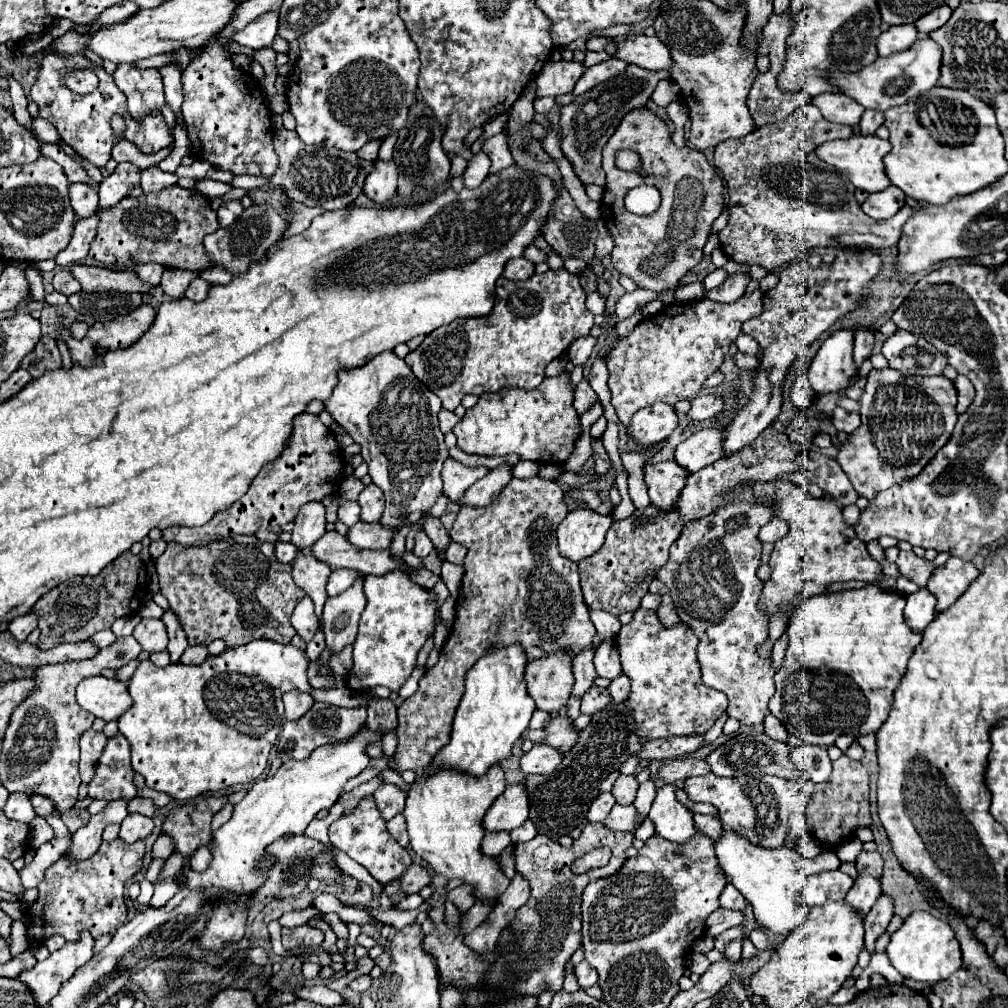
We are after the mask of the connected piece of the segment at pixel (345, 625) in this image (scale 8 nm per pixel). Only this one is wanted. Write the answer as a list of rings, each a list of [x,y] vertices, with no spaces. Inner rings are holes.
[[[364,576],[356,578],[354,584],[344,590],[342,594],[328,598],[324,604],[324,634],[326,634],[326,646],[332,648],[332,652],[342,650],[344,646],[352,644],[358,632],[358,620],[366,606],[366,596],[362,590]]]

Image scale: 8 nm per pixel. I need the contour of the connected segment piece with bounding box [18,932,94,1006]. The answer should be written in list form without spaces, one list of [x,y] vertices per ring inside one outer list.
[[[82,932],[82,938],[76,944],[66,942],[58,952],[50,954],[44,962],[36,962],[34,968],[24,970],[18,976],[18,980],[24,982],[28,990],[34,994],[36,1006],[44,1006],[56,996],[60,984],[72,978],[76,968],[84,966],[92,958],[92,948],[92,936],[88,936],[88,932]]]

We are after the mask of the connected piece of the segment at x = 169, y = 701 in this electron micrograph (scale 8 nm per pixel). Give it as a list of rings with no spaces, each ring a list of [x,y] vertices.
[[[252,640],[244,646],[238,646],[238,648],[228,648],[224,654],[220,656],[210,656],[206,658],[202,664],[198,666],[184,666],[184,664],[168,664],[166,668],[158,668],[154,666],[150,660],[142,660],[140,666],[136,668],[132,680],[128,682],[128,690],[130,690],[130,696],[134,700],[132,708],[126,710],[120,720],[118,720],[118,726],[120,726],[120,732],[126,736],[126,740],[130,742],[132,746],[132,768],[142,774],[146,778],[146,786],[152,788],[152,790],[158,790],[158,792],[164,792],[168,794],[172,800],[190,800],[190,798],[196,798],[200,794],[206,794],[206,792],[218,792],[218,790],[226,790],[230,786],[236,786],[236,784],[250,784],[254,782],[256,778],[260,778],[260,774],[264,772],[266,768],[266,762],[268,762],[268,754],[270,754],[270,748],[274,746],[276,742],[276,736],[284,724],[284,706],[282,706],[282,696],[288,692],[288,690],[300,690],[308,692],[312,695],[317,702],[326,702],[332,704],[332,706],[338,706],[342,708],[356,708],[361,702],[361,696],[351,694],[350,690],[346,686],[338,687],[336,689],[314,689],[308,684],[308,656],[306,656],[306,650],[300,650],[300,648],[294,648],[292,644],[284,646],[284,644],[276,644],[272,640]]]

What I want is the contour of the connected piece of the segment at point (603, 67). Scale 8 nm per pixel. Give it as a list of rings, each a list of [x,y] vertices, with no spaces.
[[[610,58],[610,60],[604,60],[600,64],[594,64],[590,68],[584,70],[584,74],[580,76],[580,80],[576,82],[572,94],[578,96],[582,92],[586,92],[588,88],[594,88],[596,84],[600,84],[602,80],[608,80],[612,76],[616,76],[616,72],[624,72],[626,68],[626,62],[622,60],[616,60],[616,58]]]

